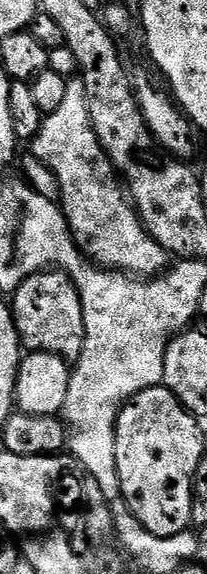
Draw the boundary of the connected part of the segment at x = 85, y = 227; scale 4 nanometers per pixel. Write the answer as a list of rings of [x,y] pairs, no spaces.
[[[69,79],[66,99],[63,100],[62,106],[58,106],[58,110],[45,115],[38,134],[30,141],[30,152],[43,164],[49,164],[52,173],[58,178],[63,203],[70,209],[70,227],[76,238],[76,245],[89,260],[105,268],[135,274],[141,278],[151,278],[163,273],[169,267],[170,253],[144,229],[140,215],[126,195],[125,185],[98,142],[98,134],[94,134],[94,126],[90,122],[90,110],[86,106],[86,90],[80,79]]]

